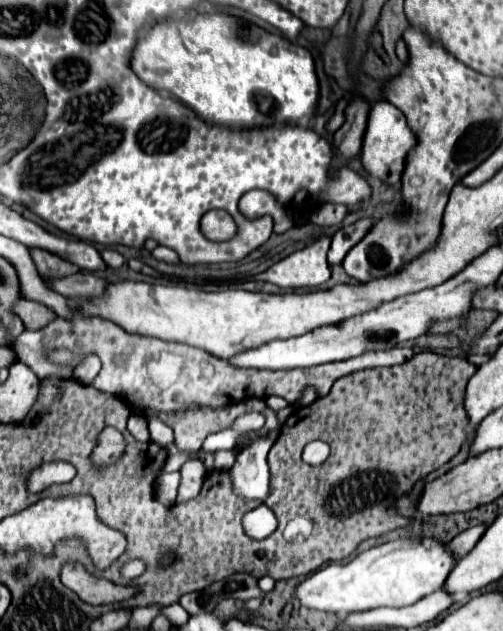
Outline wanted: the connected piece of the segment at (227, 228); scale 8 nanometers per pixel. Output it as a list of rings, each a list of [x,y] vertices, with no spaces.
[[[208,211],[202,217],[202,223],[212,223],[216,225],[216,241],[228,241],[236,235],[236,223],[226,211]]]

